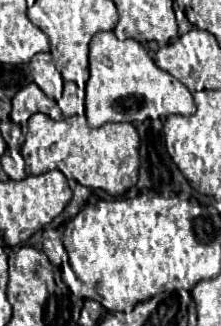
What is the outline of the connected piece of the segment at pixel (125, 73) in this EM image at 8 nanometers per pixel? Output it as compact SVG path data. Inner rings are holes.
M98 31L90 41L90 79L86 83L86 119L90 127L112 121L146 121L174 113L192 115L196 111L192 93L170 73L156 67L148 51L136 41L120 41L114 33Z

